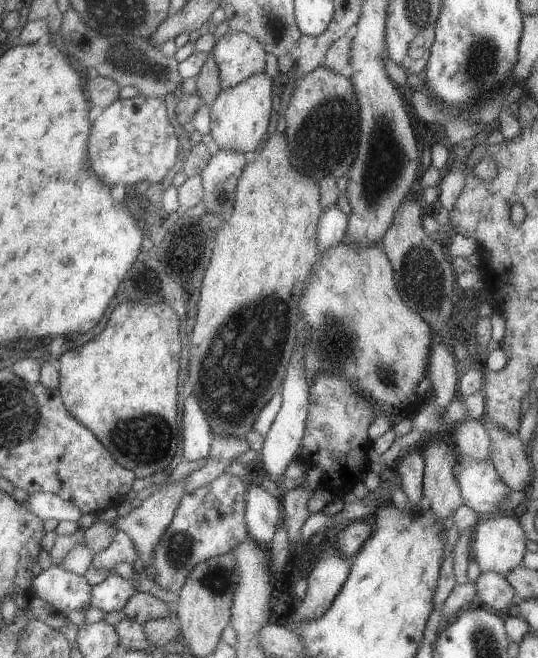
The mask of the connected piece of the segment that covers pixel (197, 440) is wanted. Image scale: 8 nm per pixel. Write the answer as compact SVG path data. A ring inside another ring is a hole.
M188 394L184 400L184 416L182 416L184 452L183 460L202 460L210 454L213 430L204 407L196 394Z

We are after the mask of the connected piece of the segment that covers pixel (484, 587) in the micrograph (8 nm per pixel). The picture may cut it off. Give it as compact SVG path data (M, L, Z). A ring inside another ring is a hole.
M494 571L481 572L475 583L477 584L477 603L492 606L496 610L510 608L515 590L505 575Z

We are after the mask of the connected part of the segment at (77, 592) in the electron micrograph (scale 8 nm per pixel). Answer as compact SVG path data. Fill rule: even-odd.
M54 564L47 570L42 571L41 574L34 577L31 588L34 589L36 596L49 602L54 608L63 613L68 612L68 610L80 610L80 608L88 610L91 607L91 584L84 575L67 571L63 566L60 567Z

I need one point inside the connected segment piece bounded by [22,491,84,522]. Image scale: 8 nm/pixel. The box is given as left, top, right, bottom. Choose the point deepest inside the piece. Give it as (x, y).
(45, 505)

